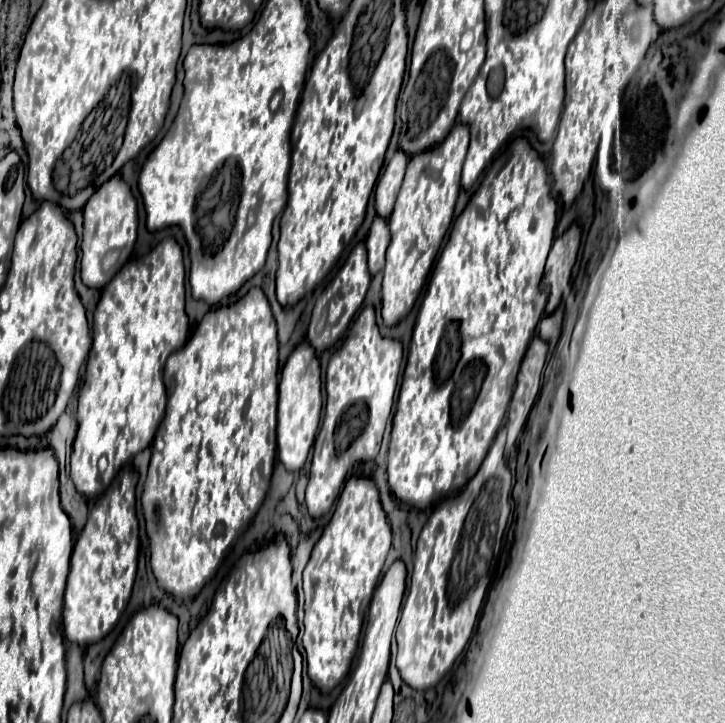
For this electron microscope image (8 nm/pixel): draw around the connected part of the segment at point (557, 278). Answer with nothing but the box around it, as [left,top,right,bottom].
[543,224,581,312]

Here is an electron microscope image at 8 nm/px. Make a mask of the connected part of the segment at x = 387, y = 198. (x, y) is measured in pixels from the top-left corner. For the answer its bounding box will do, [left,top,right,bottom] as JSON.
[375,150,409,216]

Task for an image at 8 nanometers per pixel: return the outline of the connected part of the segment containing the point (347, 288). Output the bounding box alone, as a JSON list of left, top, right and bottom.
[307,242,371,352]

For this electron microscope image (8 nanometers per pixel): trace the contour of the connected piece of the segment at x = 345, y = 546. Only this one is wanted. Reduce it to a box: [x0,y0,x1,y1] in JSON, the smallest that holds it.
[303,476,391,692]

